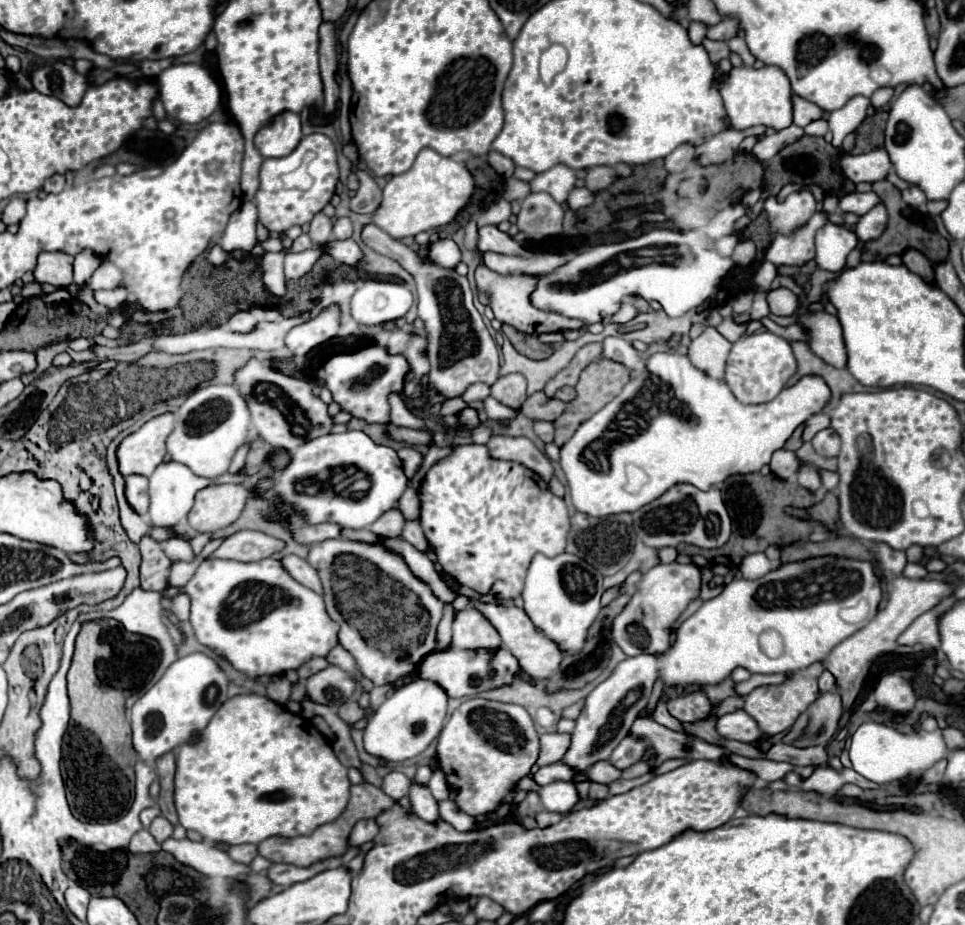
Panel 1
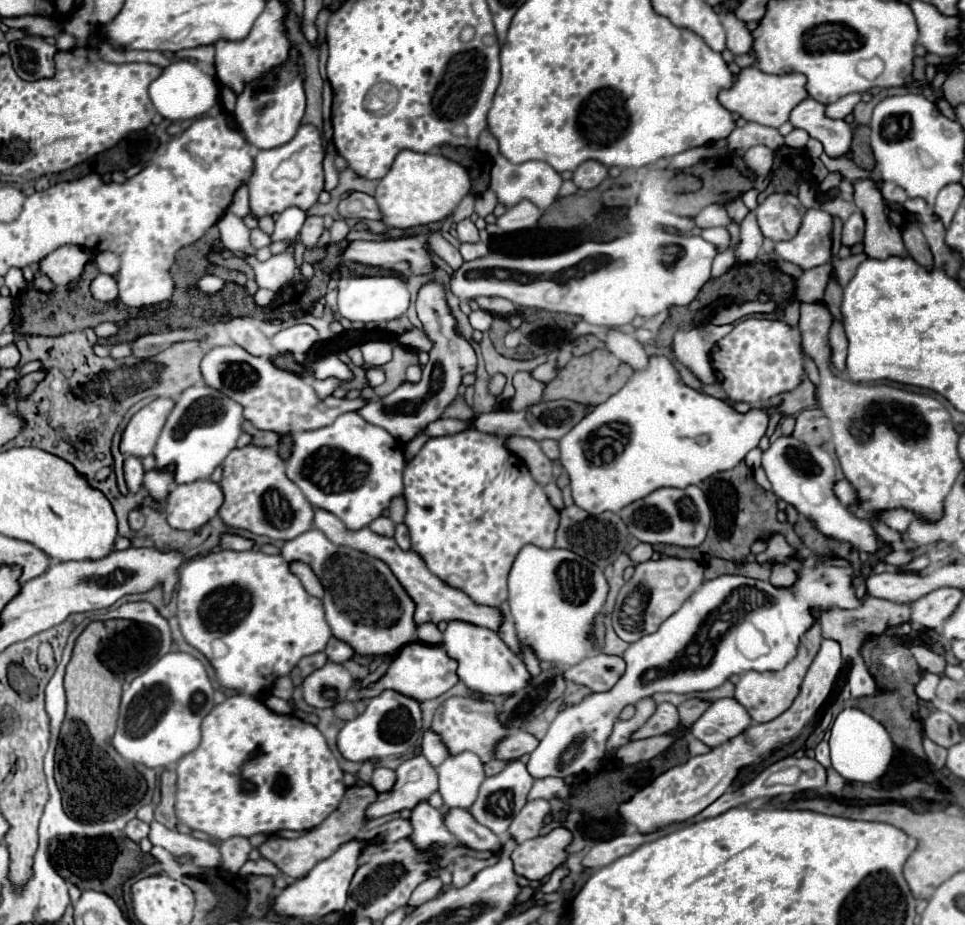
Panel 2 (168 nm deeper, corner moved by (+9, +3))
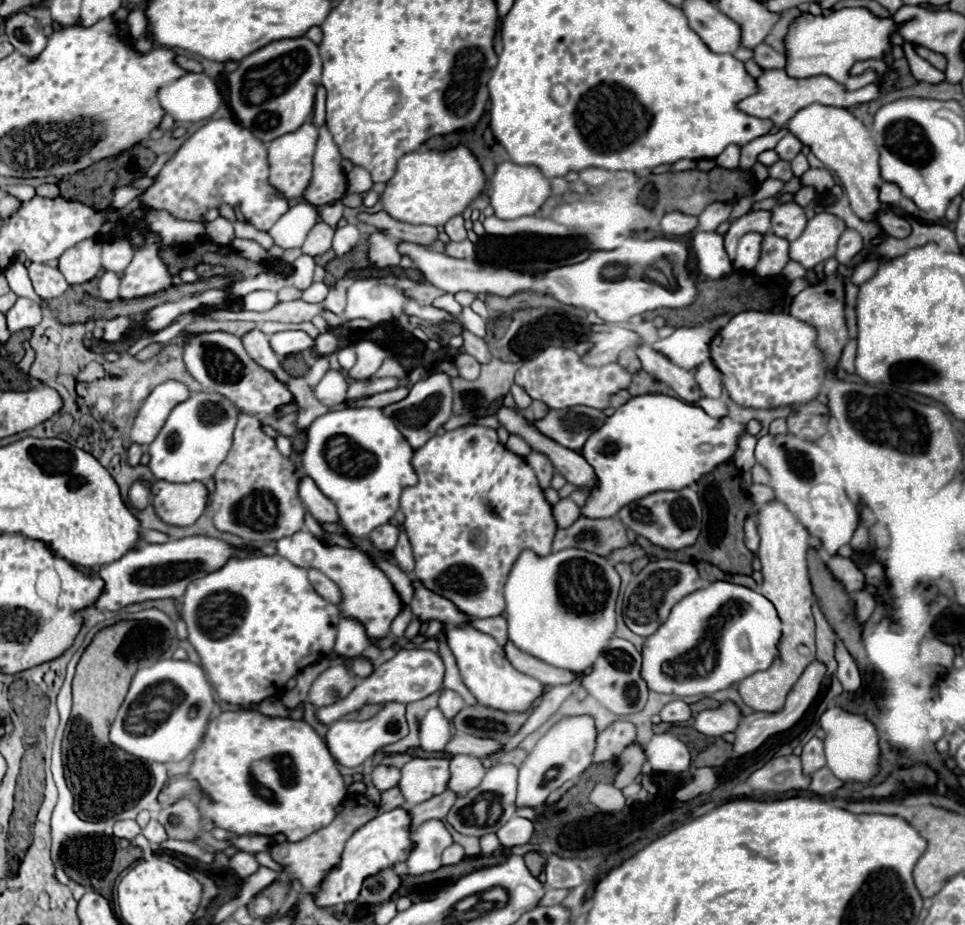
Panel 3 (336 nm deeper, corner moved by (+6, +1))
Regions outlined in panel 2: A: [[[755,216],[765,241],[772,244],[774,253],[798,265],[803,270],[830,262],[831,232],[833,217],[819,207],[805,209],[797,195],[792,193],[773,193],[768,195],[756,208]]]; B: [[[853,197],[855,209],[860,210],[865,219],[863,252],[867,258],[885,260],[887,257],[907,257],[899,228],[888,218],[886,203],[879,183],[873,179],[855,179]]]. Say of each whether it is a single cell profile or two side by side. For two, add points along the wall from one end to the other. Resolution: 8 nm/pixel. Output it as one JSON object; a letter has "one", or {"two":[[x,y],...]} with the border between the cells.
{"A":{"two":[[808,210],[802,216],[799,228],[791,238],[771,243]]},"B":"one"}

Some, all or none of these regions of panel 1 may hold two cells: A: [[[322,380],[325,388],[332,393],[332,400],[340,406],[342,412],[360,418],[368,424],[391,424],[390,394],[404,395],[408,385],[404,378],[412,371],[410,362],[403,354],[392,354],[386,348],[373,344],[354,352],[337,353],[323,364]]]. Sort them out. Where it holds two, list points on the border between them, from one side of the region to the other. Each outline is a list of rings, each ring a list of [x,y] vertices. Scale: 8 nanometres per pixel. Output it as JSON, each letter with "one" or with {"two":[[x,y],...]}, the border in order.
{"A":"one"}

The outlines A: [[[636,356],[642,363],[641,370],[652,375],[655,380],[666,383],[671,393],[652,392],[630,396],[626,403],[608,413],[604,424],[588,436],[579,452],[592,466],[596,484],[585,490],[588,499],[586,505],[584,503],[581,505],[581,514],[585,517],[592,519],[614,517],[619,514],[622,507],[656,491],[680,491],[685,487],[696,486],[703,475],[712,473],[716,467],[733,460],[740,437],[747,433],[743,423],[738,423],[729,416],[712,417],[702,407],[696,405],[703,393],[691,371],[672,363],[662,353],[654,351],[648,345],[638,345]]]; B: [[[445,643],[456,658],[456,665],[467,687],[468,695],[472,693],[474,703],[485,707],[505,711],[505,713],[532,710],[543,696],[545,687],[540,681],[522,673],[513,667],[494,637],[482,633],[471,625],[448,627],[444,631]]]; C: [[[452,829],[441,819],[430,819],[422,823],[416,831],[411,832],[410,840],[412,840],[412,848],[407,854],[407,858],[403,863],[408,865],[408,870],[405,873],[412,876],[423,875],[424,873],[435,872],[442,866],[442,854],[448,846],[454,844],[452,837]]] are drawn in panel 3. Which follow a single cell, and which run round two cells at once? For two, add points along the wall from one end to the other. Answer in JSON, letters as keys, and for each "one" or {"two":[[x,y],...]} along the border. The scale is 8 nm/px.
{"A":{"two":[[671,394],[676,395],[681,400],[695,404]]},"B":"one","C":"one"}

